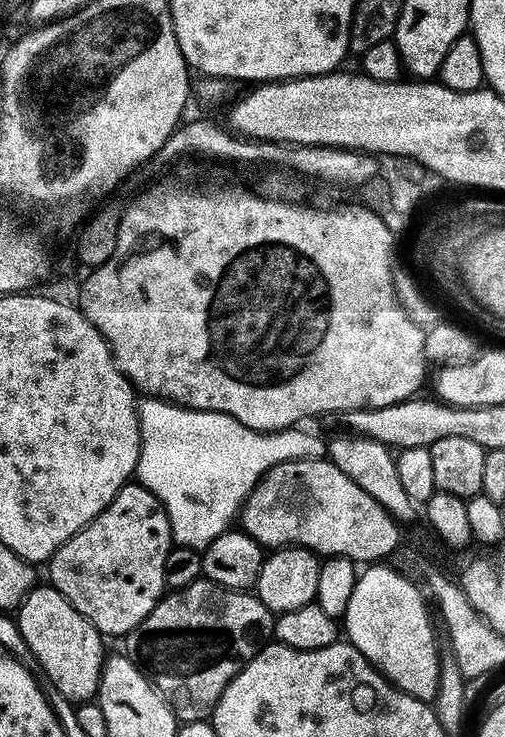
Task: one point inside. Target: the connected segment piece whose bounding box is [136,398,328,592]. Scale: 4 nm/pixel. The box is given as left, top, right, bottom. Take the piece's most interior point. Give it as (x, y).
(202, 466)

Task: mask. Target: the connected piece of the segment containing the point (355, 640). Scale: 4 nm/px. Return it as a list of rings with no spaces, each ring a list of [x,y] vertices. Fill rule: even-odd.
[[[423,587],[364,588],[354,590],[342,621],[347,643],[357,648],[372,667],[399,692],[425,702],[435,701],[440,693],[442,655],[436,645],[436,628],[428,613],[429,601]],[[424,598],[426,601],[424,601]]]

